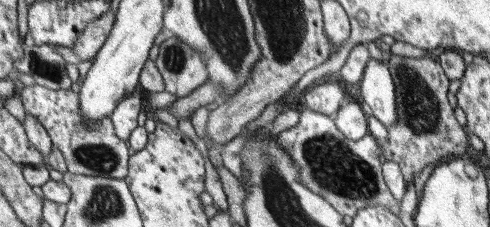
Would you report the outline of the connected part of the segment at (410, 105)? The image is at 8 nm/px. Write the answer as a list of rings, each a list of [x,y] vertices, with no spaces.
[[[392,54],[386,64],[396,86],[398,119],[393,126],[387,126],[389,141],[378,142],[381,148],[380,159],[383,163],[395,162],[403,174],[405,186],[408,187],[415,174],[426,173],[443,158],[464,156],[470,143],[467,140],[467,131],[455,119],[454,108],[447,100],[448,92],[453,90],[454,85],[437,60],[428,55],[411,58]]]

